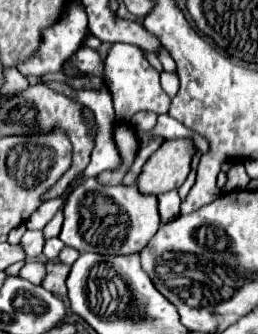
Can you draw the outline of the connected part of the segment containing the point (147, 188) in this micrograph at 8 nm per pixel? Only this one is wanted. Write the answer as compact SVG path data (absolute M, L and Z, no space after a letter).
M190 138L166 140L144 164L138 176L138 188L144 194L156 196L178 188L190 174L190 162L196 150Z

